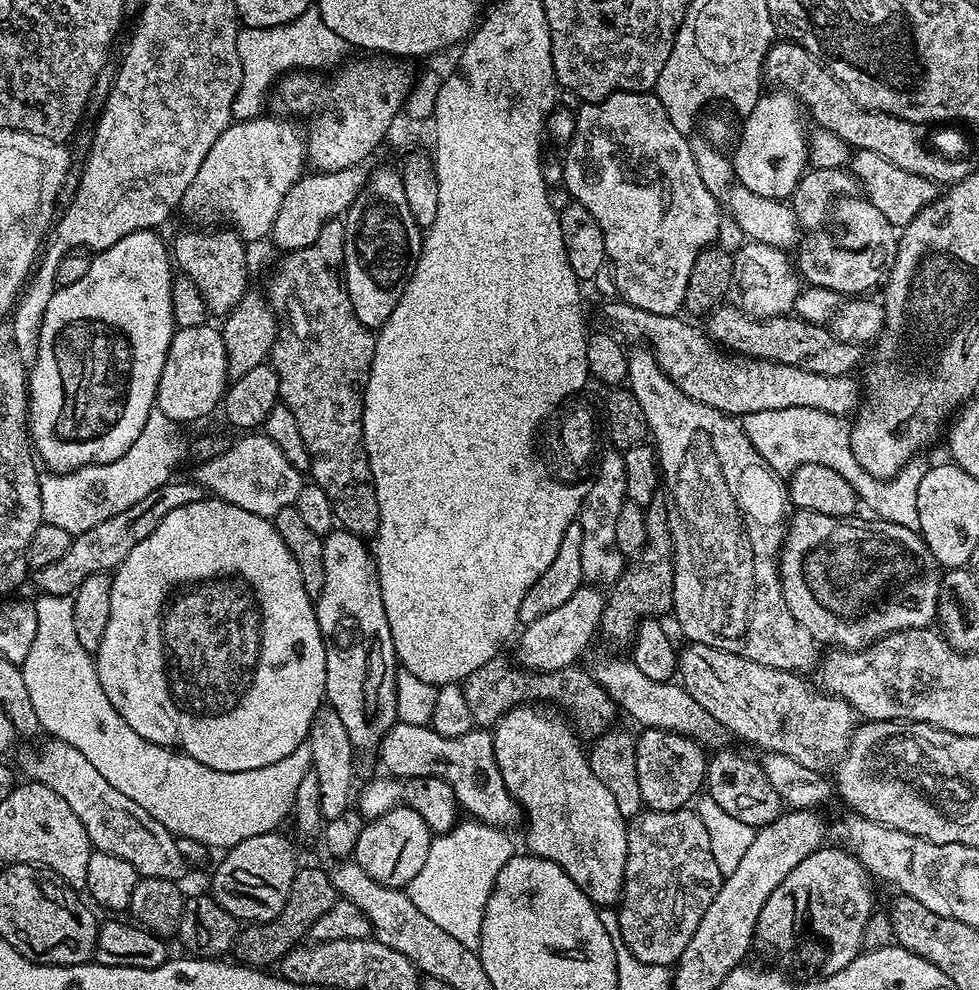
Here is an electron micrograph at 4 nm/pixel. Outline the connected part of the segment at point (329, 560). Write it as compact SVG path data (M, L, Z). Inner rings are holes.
M333 530L329 536L324 537L322 563L326 565L326 583L322 585L322 594L314 602L318 626L320 627L320 633L324 639L324 649L326 650L326 686L324 687L324 695L327 703L338 714L338 718L342 718L342 726L346 726L346 734L350 734L352 747L360 754L364 754L364 752L375 753L379 749L384 735L398 723L396 718L396 674L398 671L398 661L392 635L390 634L390 626L386 618L386 606L382 602L380 576L376 573L376 562L369 545L367 548L364 544L367 543L361 537L355 536L353 532L343 530Z

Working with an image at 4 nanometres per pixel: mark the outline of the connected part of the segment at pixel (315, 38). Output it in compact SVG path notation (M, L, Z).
M310 7L289 24L273 28L241 27L238 38L238 58L242 62L242 82L232 107L233 121L255 120L265 111L274 85L280 77L293 70L332 70L345 59L346 45L322 20L316 7Z

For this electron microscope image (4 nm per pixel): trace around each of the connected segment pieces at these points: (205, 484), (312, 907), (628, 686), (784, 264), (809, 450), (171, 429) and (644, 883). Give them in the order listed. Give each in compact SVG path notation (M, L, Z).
M244 434L240 441L232 442L229 449L218 458L212 458L205 464L195 465L194 479L197 484L207 490L215 499L224 500L234 506L242 506L242 510L250 510L250 514L275 518L278 510L293 507L298 498L298 494L304 485L303 473L290 465L286 457L282 455L282 450L270 442L270 438L263 434Z
M297 867L282 914L278 914L278 918L270 922L248 924L245 932L243 929L236 937L235 959L249 968L261 970L279 965L280 959L311 933L314 922L318 922L318 918L322 918L322 914L326 914L326 910L330 910L337 899L336 887L332 885L332 877L327 871L323 872L320 868Z
M612 656L609 660L600 660L596 668L594 667L594 675L608 697L616 703L617 709L623 715L625 712L626 715L633 716L644 728L677 732L705 746L720 744L726 739L724 727L709 712L702 710L698 702L694 702L694 698L684 689L683 684L646 678L646 674L642 674L642 670L638 670L638 666L630 658L619 660L618 657Z
M749 240L733 255L733 281L740 290L738 304L753 319L787 315L795 309L802 280L793 259L791 262L788 256L785 249Z
M790 406L786 410L758 410L758 414L746 414L742 417L744 433L746 438L758 450L760 457L768 463L768 467L781 478L791 476L798 466L806 466L810 462L818 462L822 466L830 466L830 470L838 470L850 486L854 486L859 503L869 508L873 517L885 520L898 526L919 529L920 511L918 510L918 486L922 483L922 478L928 473L930 464L924 458L913 458L909 460L905 468L901 468L898 475L886 480L879 480L878 477L869 474L862 465L857 462L852 453L852 442L850 439L850 428L841 417L831 416L822 410L810 410L802 406Z
M153 407L146 426L142 426L142 434L134 438L134 446L130 446L122 458L105 464L87 464L72 472L49 471L41 475L44 523L62 526L62 530L73 534L85 532L106 518L114 518L114 514L122 514L122 510L130 510L134 502L142 502L150 490L158 490L158 486L173 479L176 463L185 459L186 446L183 441L180 443L176 431L174 421L166 418L160 408Z
M691 807L657 812L642 810L627 821L627 826L624 895L618 905L620 933L634 958L666 968L675 965L682 950L690 946L690 938L694 938L702 914L706 914L710 902L714 902L718 894L722 883L718 862L714 862L714 850L710 850L710 834L706 826L702 826L700 815Z

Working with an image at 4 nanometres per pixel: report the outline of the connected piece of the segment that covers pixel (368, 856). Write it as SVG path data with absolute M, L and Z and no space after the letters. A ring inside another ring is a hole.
M407 806L394 808L365 823L362 834L358 834L354 862L362 866L362 870L366 870L370 878L374 878L374 882L387 888L407 889L410 881L418 875L418 870L422 870L426 863L433 835L417 810Z

